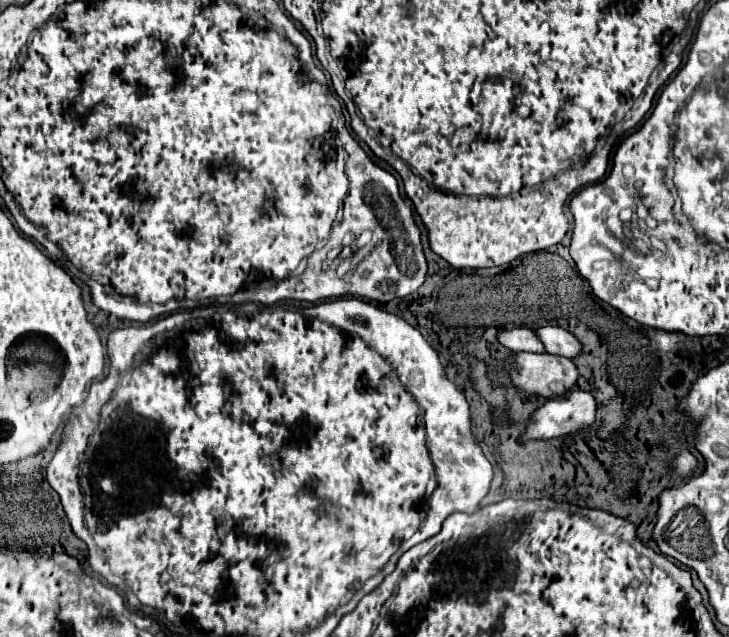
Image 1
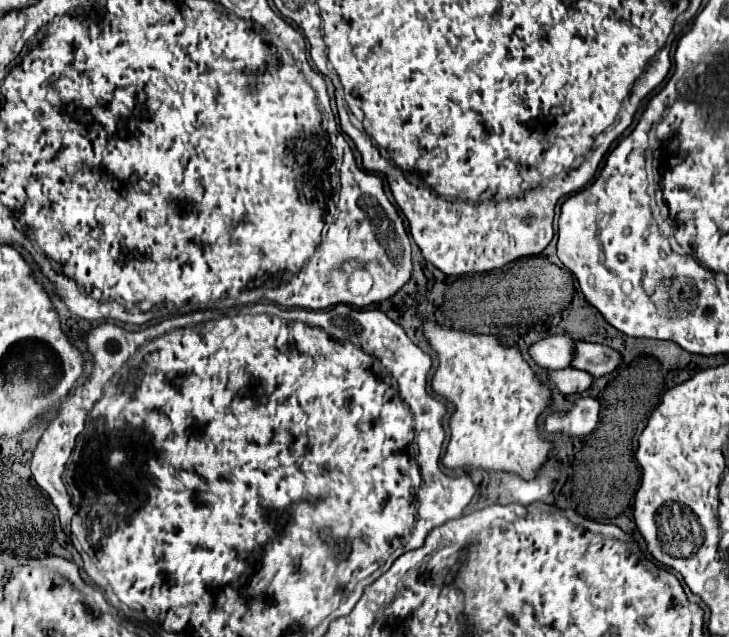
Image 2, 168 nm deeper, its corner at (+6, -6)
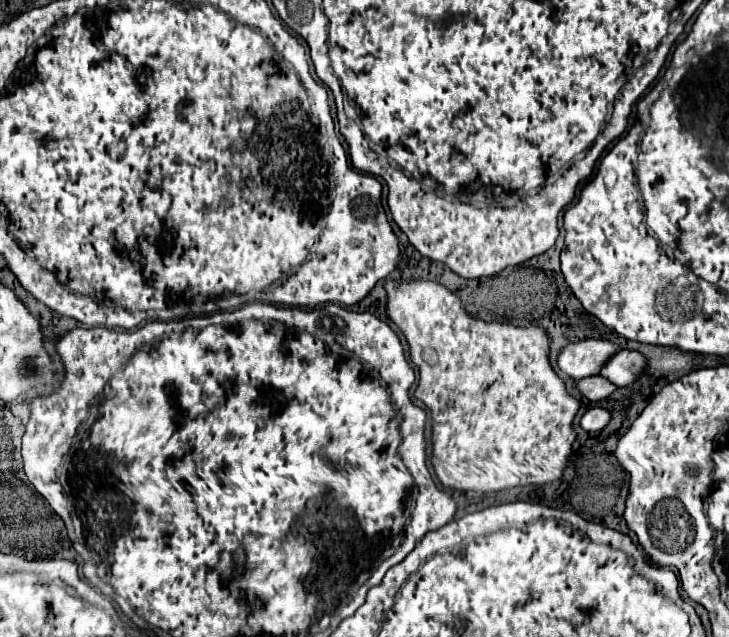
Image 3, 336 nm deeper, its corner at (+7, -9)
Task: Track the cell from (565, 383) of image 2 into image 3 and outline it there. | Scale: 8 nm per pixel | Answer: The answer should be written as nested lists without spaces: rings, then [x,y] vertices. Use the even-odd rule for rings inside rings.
[[[592,375],[592,377],[584,377],[576,381],[576,389],[590,401],[600,401],[600,399],[606,399],[616,389],[616,385],[612,385],[600,375]]]

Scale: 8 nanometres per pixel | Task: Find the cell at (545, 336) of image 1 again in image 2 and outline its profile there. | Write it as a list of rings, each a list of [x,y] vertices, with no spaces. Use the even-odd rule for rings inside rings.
[[[577,342],[575,344],[575,358],[573,364],[579,370],[585,370],[593,376],[605,376],[619,368],[621,354],[609,346],[603,344],[589,344],[589,342]]]

